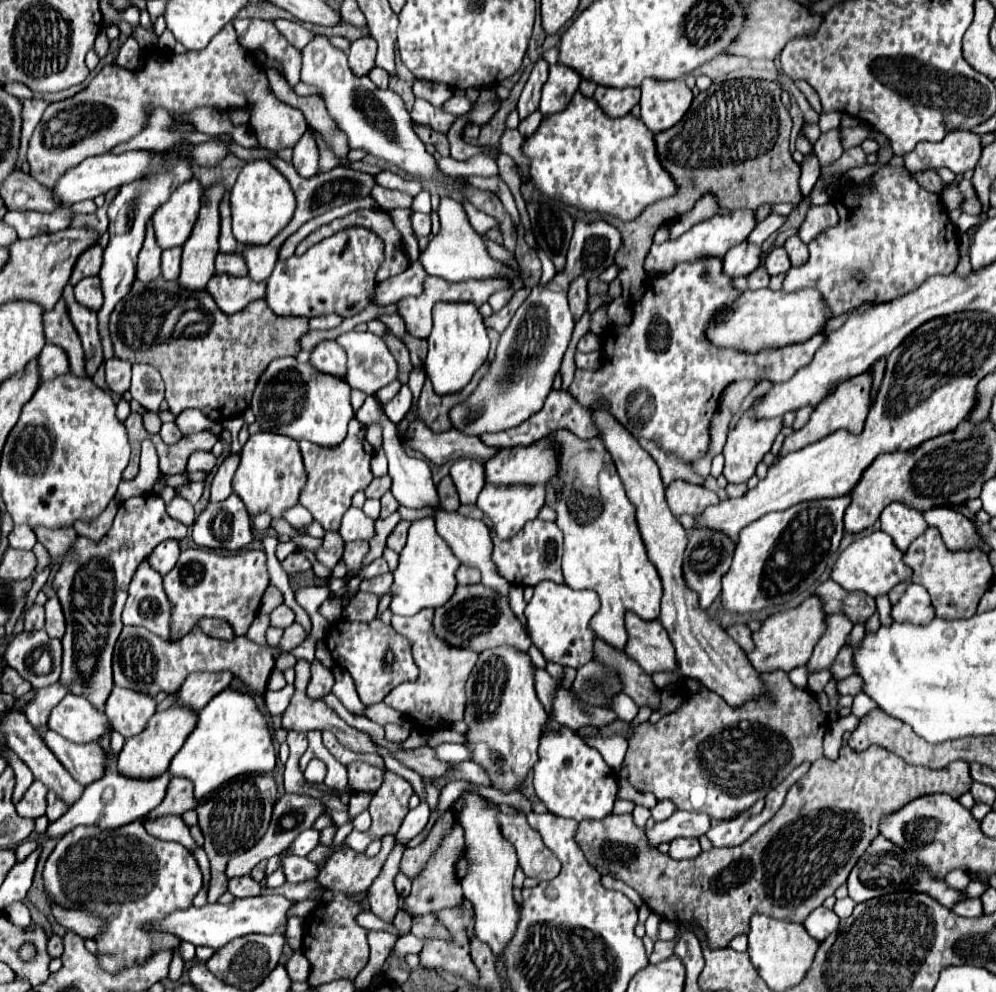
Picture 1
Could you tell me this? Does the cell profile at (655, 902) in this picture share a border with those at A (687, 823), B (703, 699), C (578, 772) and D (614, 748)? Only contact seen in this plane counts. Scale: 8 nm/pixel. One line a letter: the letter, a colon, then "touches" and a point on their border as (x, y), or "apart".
A: touches (647, 840)
B: touches (816, 759)
C: touches (596, 819)
D: apart

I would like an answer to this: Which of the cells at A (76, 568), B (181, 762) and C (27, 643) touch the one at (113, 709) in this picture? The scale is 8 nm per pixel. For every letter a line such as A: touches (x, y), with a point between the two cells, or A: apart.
A: touches (107, 698)
B: apart
C: apart

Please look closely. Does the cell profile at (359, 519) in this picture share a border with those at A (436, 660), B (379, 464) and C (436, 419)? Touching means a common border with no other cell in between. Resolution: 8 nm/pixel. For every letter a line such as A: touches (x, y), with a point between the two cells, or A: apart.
A: apart
B: apart
C: apart

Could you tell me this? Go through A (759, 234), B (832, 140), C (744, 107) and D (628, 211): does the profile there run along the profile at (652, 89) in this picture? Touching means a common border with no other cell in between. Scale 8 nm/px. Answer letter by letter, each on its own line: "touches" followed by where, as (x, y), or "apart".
A: apart
B: apart
C: touches (678, 121)
D: touches (646, 126)

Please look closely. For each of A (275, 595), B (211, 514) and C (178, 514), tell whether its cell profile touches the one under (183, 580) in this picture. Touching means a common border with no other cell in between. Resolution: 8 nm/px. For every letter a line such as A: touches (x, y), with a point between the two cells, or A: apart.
A: touches (261, 597)
B: touches (209, 549)
C: apart

